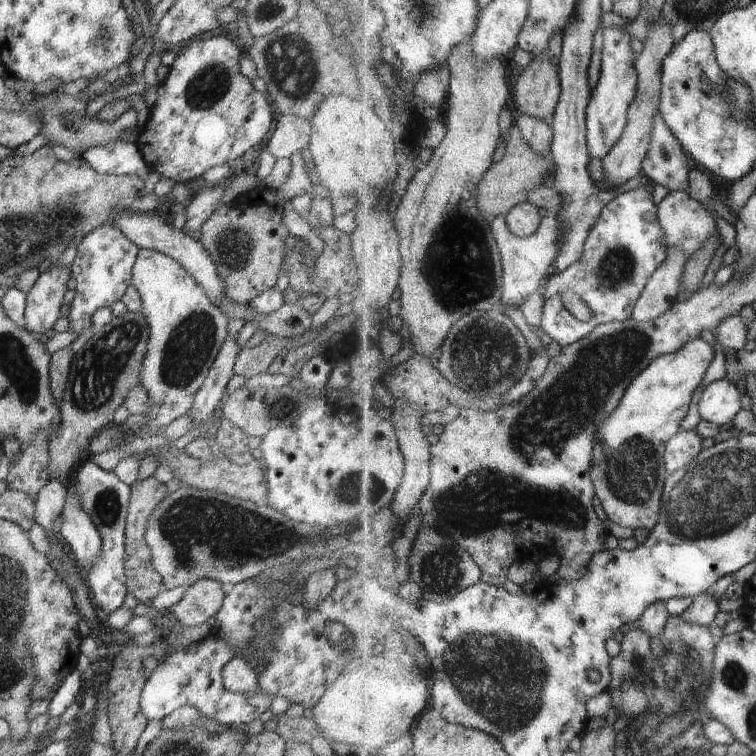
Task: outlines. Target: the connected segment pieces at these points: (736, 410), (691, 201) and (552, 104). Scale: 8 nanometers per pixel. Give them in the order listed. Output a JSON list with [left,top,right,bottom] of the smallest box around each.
[[699,377,742,427],[659,191,720,257],[515,50,561,122]]

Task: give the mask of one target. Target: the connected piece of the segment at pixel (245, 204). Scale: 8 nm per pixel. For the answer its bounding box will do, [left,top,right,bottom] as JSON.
[200,186,290,306]

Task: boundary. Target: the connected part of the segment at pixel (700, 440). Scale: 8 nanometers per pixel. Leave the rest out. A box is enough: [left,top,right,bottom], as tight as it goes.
[665,429,706,474]

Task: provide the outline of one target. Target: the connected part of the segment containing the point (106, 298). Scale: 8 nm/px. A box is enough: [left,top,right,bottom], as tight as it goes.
[65,225,139,336]

